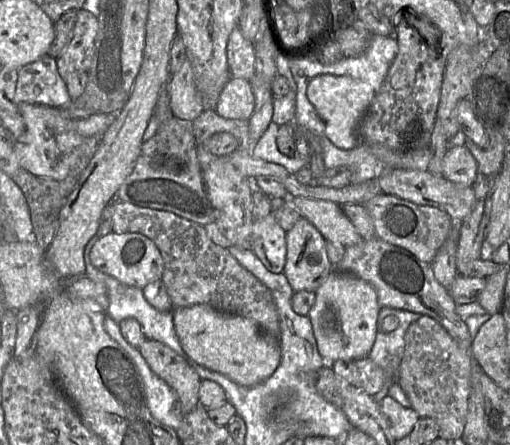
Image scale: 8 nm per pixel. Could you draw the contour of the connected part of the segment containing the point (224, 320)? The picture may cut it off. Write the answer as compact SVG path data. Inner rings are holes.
M196 304L173 308L173 321L180 344L192 360L242 386L253 386L268 379L280 364L282 349L279 338L249 318Z

